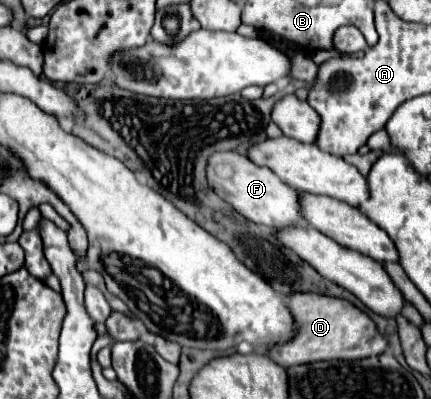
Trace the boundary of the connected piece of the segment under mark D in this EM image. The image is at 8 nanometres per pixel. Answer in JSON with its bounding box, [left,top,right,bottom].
[266,292,388,368]

